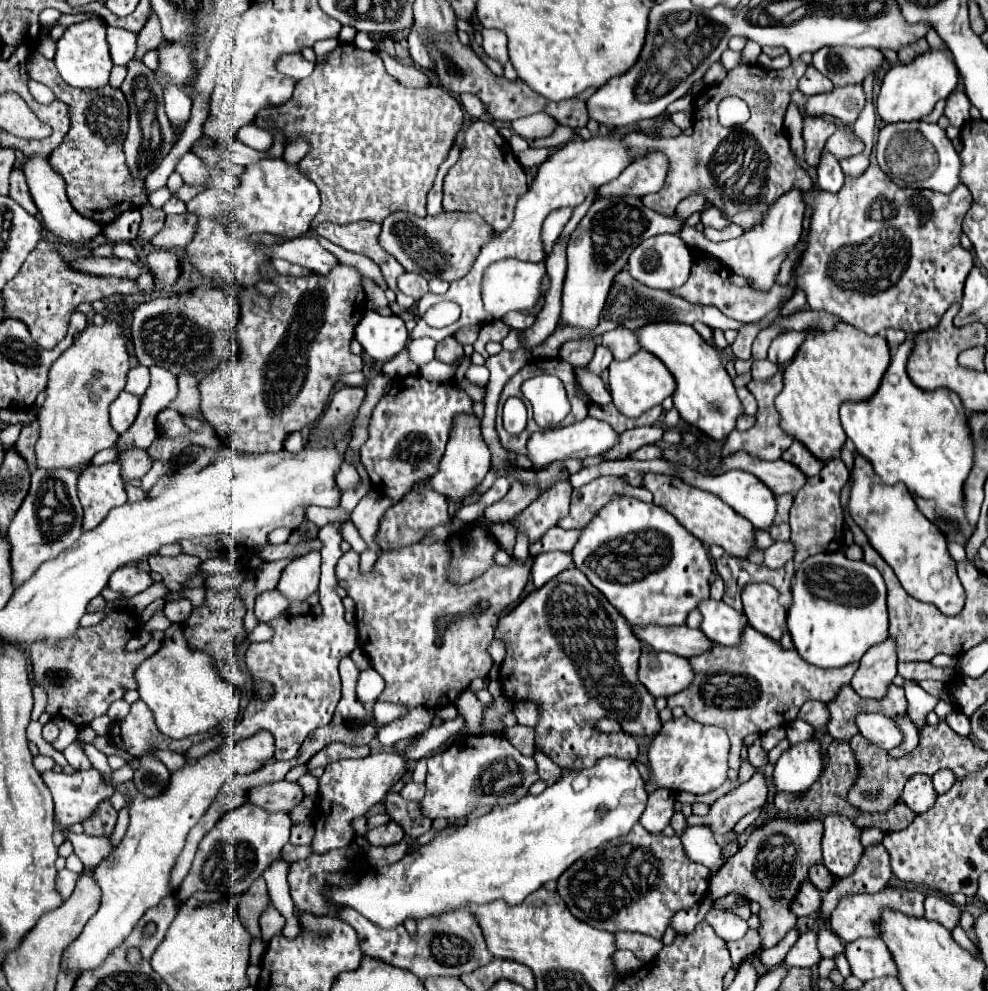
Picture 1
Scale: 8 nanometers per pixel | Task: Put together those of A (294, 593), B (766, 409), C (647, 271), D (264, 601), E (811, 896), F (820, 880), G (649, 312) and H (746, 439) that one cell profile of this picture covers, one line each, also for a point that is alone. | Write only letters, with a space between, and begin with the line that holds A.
A
B H
C
D
E
F
G

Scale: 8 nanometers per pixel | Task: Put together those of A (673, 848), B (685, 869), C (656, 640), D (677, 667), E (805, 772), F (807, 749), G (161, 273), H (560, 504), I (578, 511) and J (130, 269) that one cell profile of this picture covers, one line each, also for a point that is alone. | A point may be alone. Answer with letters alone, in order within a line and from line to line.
A B
C
D
E F
G
H
I
J

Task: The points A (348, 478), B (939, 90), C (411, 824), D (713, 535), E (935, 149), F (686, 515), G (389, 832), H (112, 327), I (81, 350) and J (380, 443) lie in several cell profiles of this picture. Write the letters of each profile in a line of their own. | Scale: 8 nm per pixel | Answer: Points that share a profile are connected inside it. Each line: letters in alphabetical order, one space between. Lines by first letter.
A
B
C
D F
E
G
H I
J

